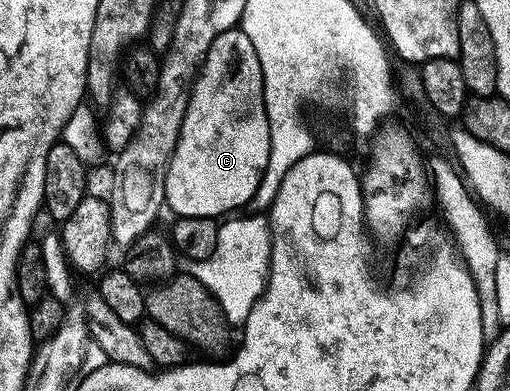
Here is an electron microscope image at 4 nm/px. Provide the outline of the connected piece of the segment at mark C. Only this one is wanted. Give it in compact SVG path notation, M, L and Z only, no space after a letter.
M240 29L219 33L219 37L211 41L211 49L207 49L207 57L201 62L201 71L193 83L187 113L183 117L179 141L169 162L165 182L168 210L173 210L177 217L217 219L248 208L251 197L255 197L255 189L259 189L270 153L271 133L263 101L263 73L259 69L255 45L251 45L247 33Z

